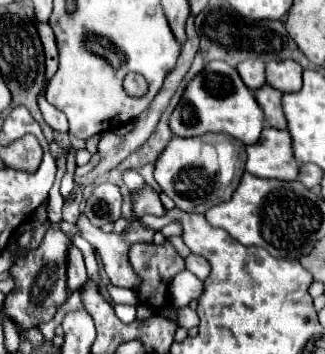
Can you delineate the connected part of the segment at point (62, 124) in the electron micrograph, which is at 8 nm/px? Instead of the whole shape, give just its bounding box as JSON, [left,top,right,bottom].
[38,94,68,132]

